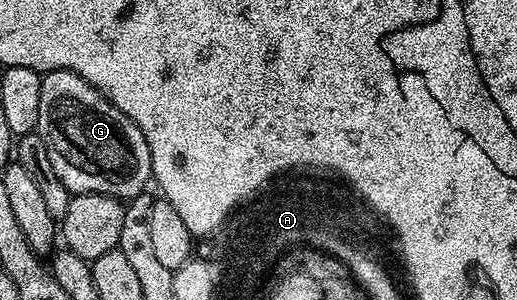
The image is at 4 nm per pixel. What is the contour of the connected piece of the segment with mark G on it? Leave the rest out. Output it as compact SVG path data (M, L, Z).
M62 68L42 73L41 82L41 114L37 129L40 138L45 142L45 150L49 150L49 163L61 178L61 182L76 196L85 194L101 194L112 196L114 200L129 201L134 196L144 195L143 188L152 179L151 155L149 142L145 142L145 134L135 123L113 102L109 102L85 78L77 73Z

